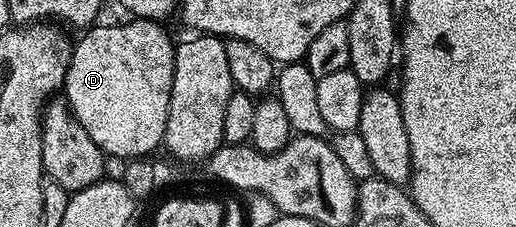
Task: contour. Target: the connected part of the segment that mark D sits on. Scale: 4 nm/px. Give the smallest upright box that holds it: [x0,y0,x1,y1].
[62,18,176,158]

